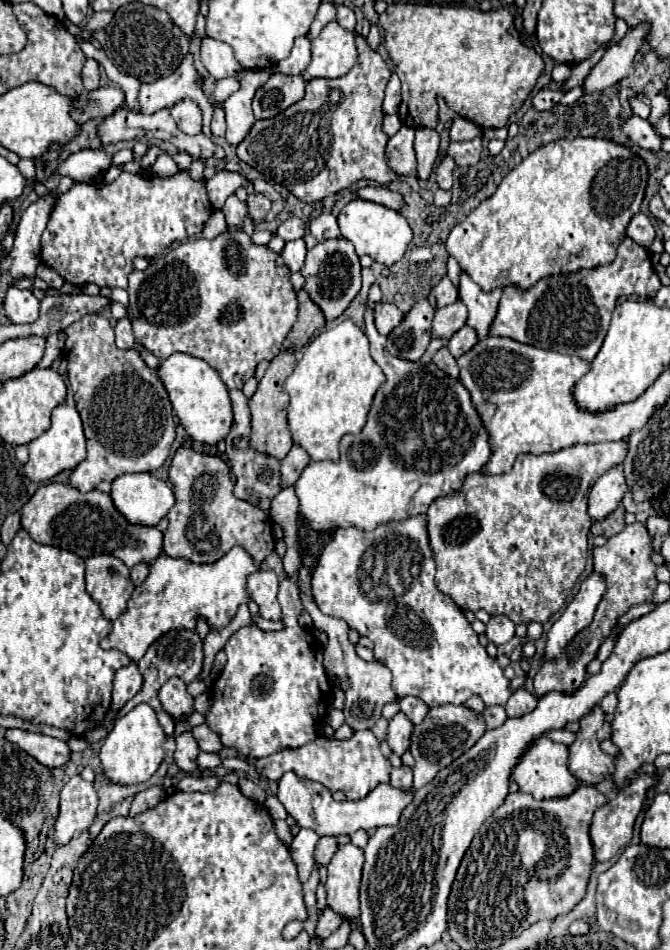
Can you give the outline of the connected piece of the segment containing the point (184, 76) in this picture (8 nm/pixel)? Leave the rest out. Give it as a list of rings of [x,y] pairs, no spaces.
[[[188,54],[182,64],[176,68],[174,74],[166,76],[166,78],[160,78],[152,84],[142,84],[140,90],[138,90],[138,110],[142,114],[154,114],[162,108],[172,108],[178,100],[182,98],[192,98],[204,118],[206,118],[206,134],[208,134],[208,120],[212,118],[212,104],[208,102],[208,98],[204,96],[204,92],[196,86],[196,68],[194,68],[194,60],[192,56]]]

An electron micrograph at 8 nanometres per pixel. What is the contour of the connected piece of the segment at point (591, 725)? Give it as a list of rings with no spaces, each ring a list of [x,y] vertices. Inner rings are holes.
[[[596,706],[588,716],[580,720],[580,730],[570,746],[570,772],[584,784],[598,784],[614,772],[612,756],[600,750],[596,730],[604,724],[604,712]]]

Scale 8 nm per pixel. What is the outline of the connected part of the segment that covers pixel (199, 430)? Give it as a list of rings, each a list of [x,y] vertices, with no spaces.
[[[176,352],[160,362],[156,374],[170,396],[172,408],[180,418],[180,424],[194,440],[216,446],[220,440],[226,438],[232,426],[232,404],[226,384],[222,382],[218,372],[210,368],[208,362],[190,354]]]

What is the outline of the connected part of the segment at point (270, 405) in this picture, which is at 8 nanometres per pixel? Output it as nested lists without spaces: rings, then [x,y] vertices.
[[[280,352],[278,356],[274,356],[274,360],[270,362],[264,378],[258,382],[258,388],[254,392],[254,396],[248,400],[250,412],[252,412],[252,434],[250,434],[250,446],[252,450],[260,452],[260,454],[268,454],[274,456],[278,460],[282,460],[288,450],[292,448],[292,436],[290,436],[290,428],[286,422],[286,406],[288,406],[288,394],[282,390],[284,380],[294,372],[296,368],[296,356],[294,352]]]

